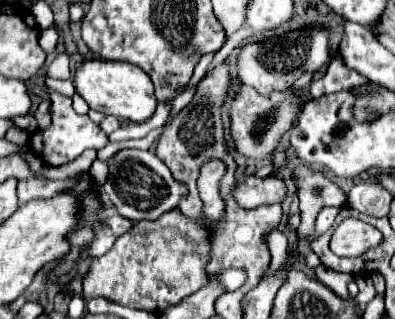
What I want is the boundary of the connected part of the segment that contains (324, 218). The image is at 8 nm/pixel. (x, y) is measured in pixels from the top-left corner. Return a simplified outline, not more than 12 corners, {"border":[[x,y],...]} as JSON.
{"border":[[323,208],[317,216],[315,234],[309,238],[317,238],[325,232],[341,208]]}

